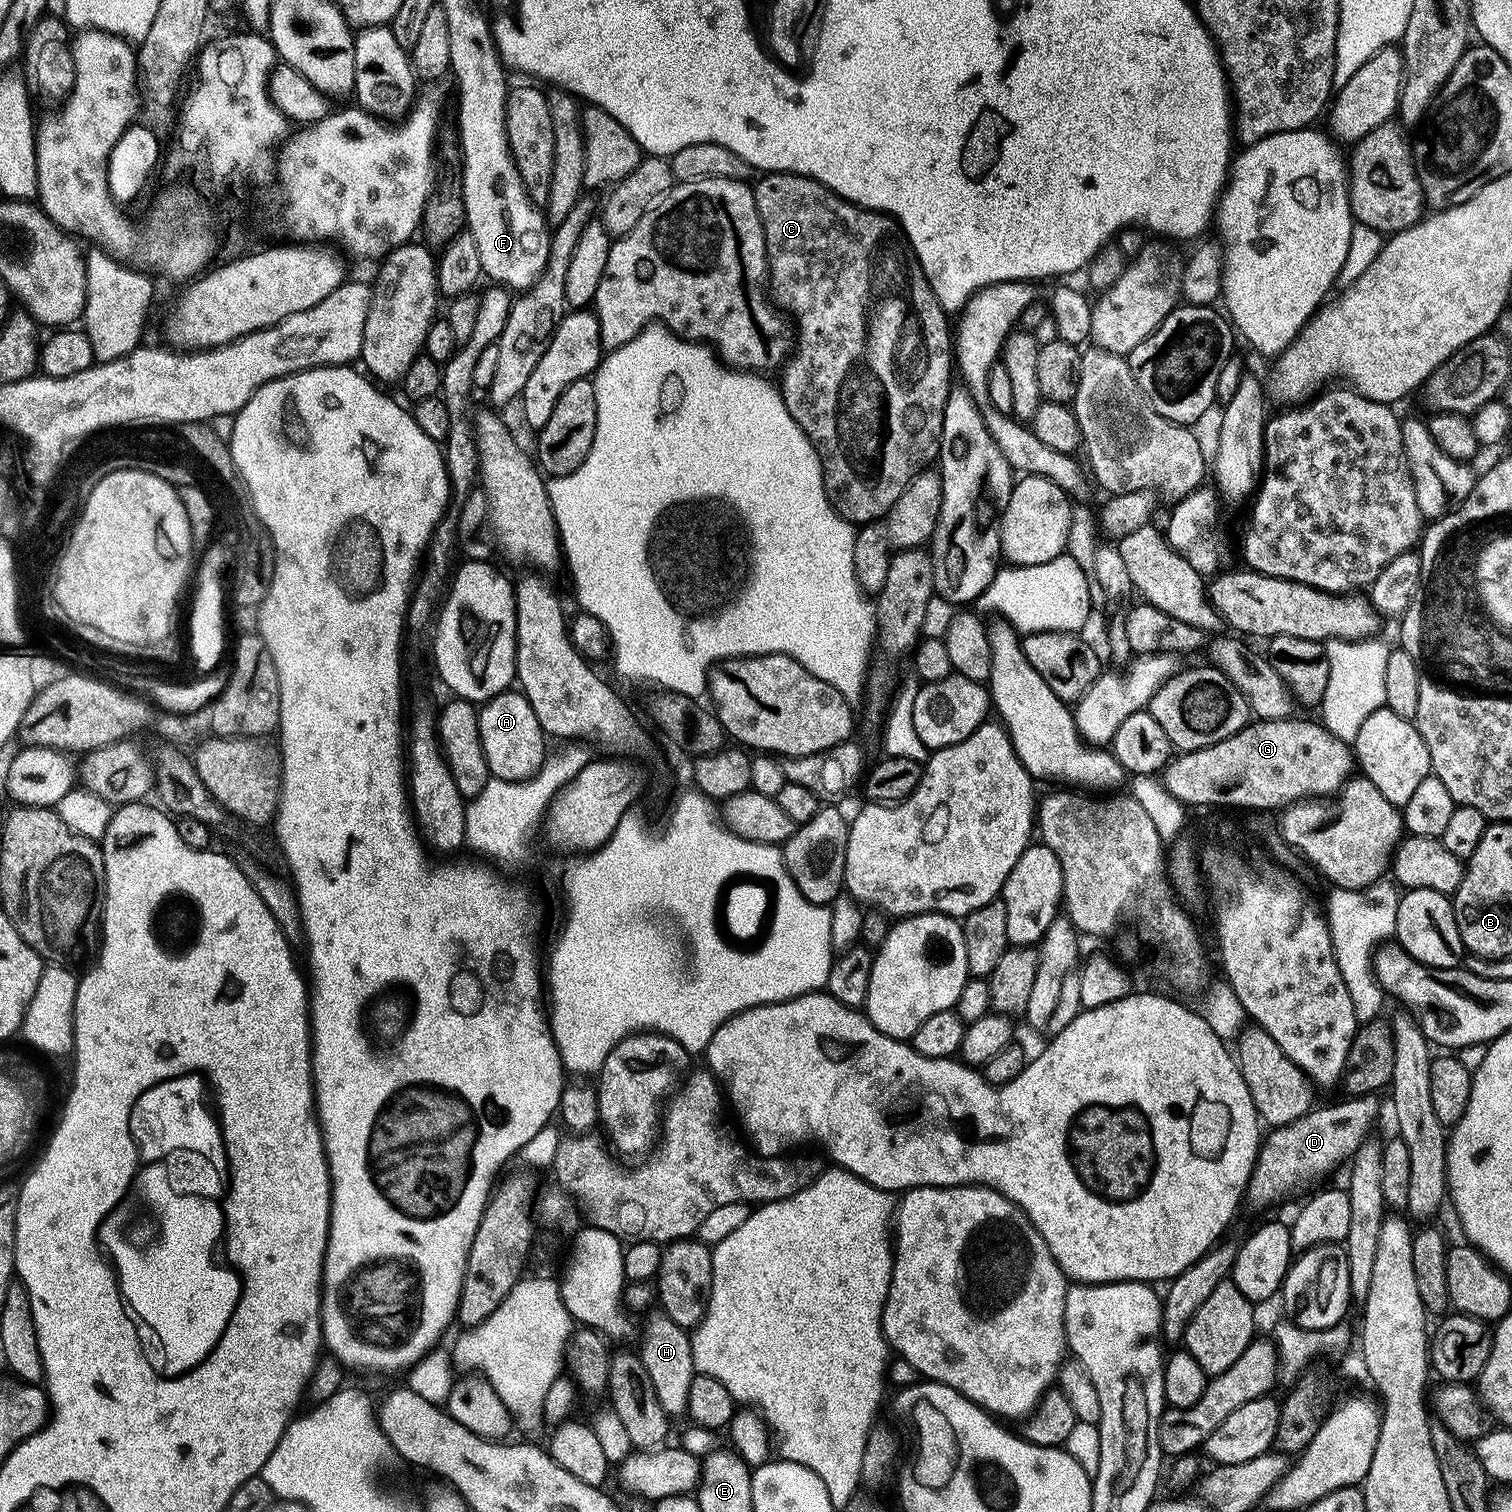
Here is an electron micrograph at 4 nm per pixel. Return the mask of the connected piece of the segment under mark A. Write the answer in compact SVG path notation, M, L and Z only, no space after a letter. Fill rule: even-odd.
M519 690L500 692L496 697L479 705L478 730L486 766L489 773L497 781L523 780L540 770L545 759L544 740L546 733L544 727L538 722L538 714L530 706L530 702Z

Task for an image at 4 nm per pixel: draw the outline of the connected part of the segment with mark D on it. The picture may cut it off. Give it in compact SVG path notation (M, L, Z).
M1375 1095L1344 1098L1341 1104L1328 1104L1325 1108L1313 1107L1312 1111L1281 1128L1272 1128L1263 1137L1252 1177L1244 1190L1243 1203L1252 1208L1268 1208L1280 1204L1311 1180L1327 1174L1344 1160L1347 1161L1361 1144L1369 1139L1368 1130L1380 1112Z

